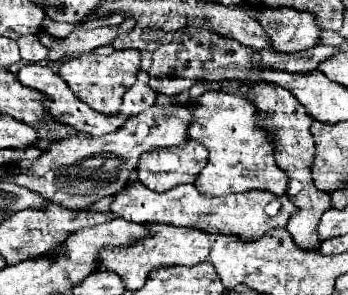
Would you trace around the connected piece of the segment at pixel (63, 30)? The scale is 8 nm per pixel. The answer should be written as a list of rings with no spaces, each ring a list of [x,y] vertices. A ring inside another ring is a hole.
[[[45,18],[45,22],[43,22],[43,30],[49,32],[51,36],[55,36],[55,38],[69,36],[73,32],[73,28],[75,28],[73,24],[61,24],[61,22],[55,22],[55,20],[49,20],[49,18]]]

